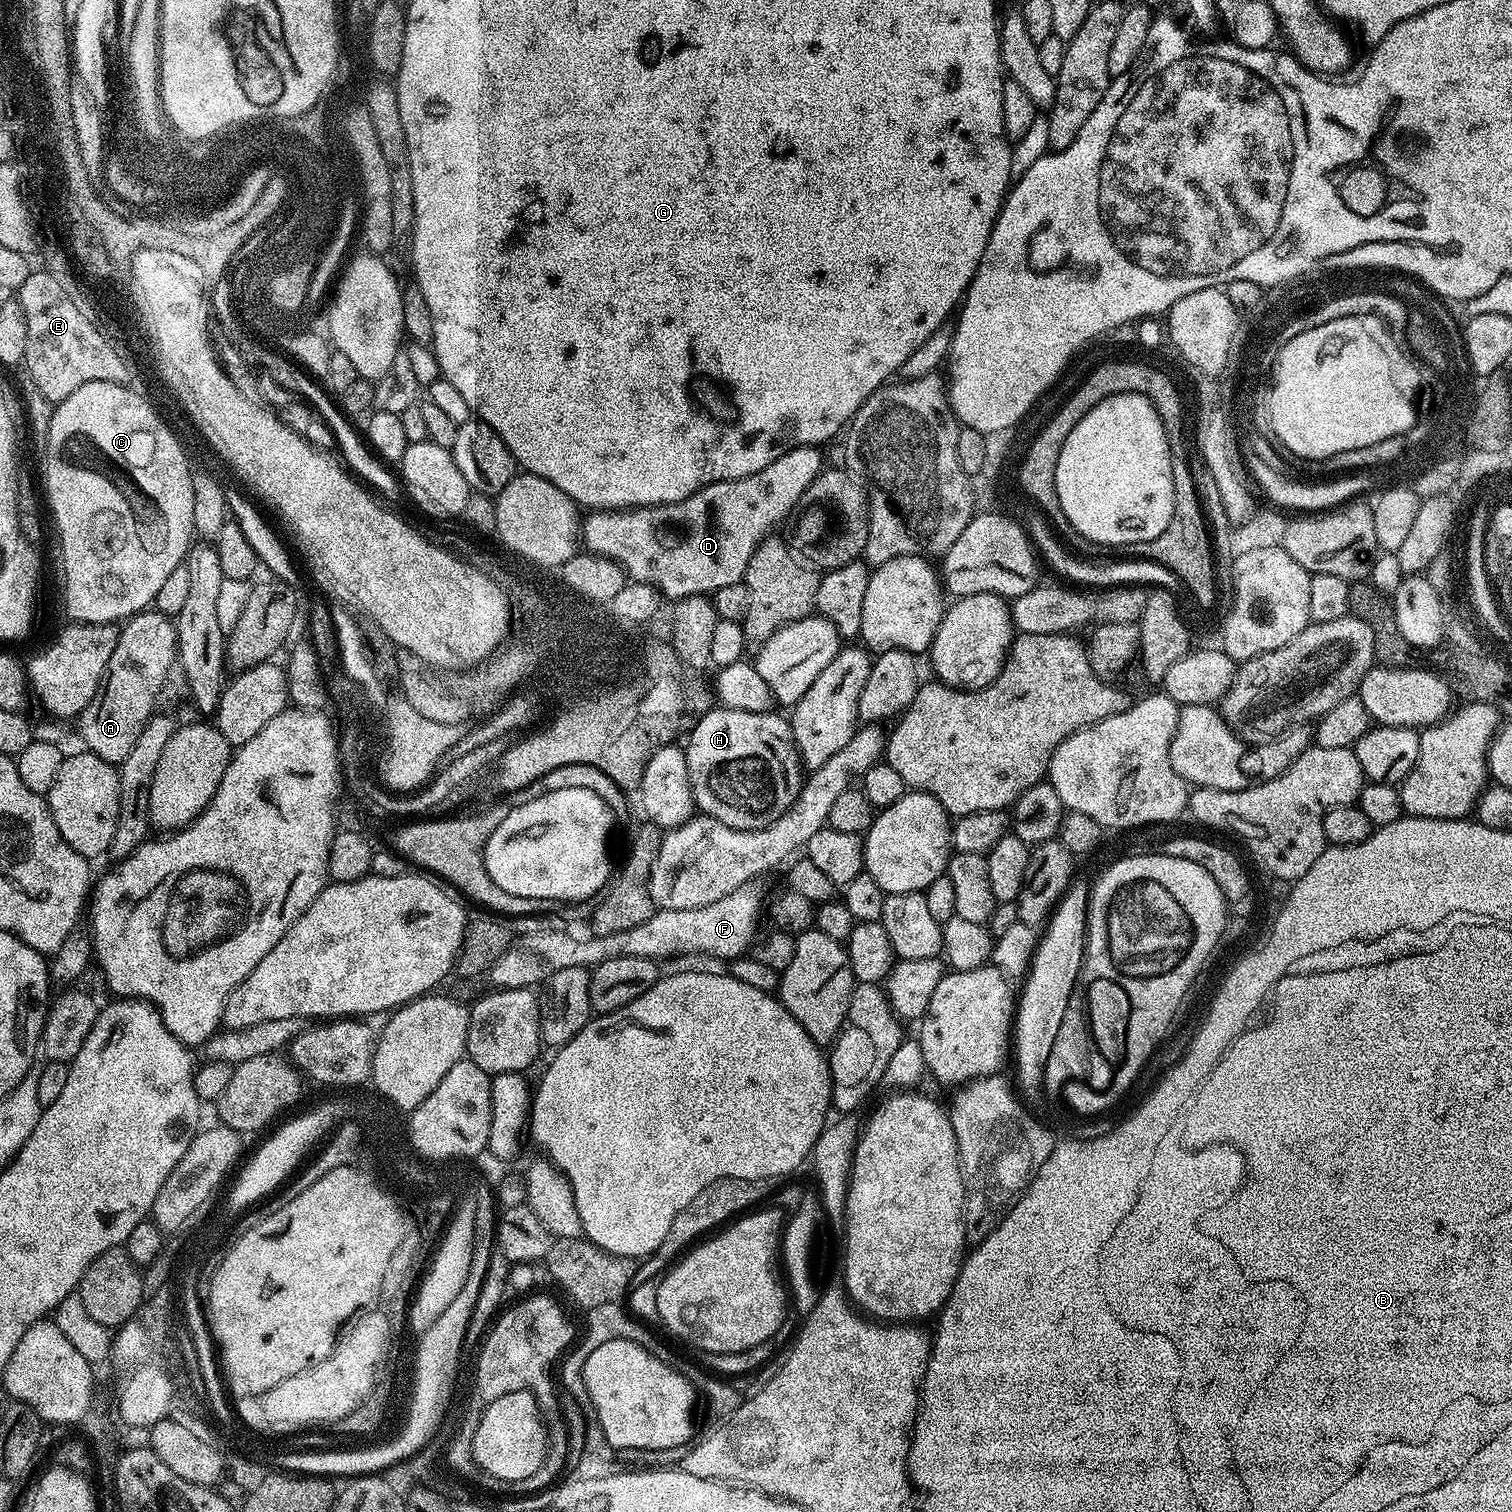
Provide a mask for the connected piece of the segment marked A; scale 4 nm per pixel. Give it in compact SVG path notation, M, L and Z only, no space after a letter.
M154 608L136 613L120 629L118 642L107 663L107 670L100 680L99 690L94 698L83 708L77 723L83 744L89 751L95 753L108 763L119 764L124 761L139 734L148 724L149 718L155 713L156 702L168 680L171 668L175 667L177 632L175 621L161 614Z

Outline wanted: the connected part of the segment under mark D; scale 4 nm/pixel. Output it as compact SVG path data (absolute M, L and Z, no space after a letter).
M807 444L774 458L766 470L758 470L746 478L708 484L684 500L673 504L649 504L646 508L605 508L592 510L582 520L582 544L594 556L613 560L624 570L629 581L649 584L669 601L687 600L690 596L708 596L722 586L741 583L746 566L758 546L773 535L772 527L783 525L792 505L818 478L822 470L819 447Z

